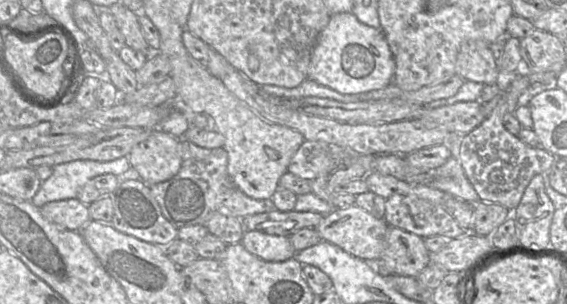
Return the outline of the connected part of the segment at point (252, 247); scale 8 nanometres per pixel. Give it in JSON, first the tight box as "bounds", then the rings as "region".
{"bounds":[241,231,296,262],"region":[[[246,231],[241,244],[251,254],[269,262],[286,261],[296,255],[289,237],[268,234],[263,231]]]}

